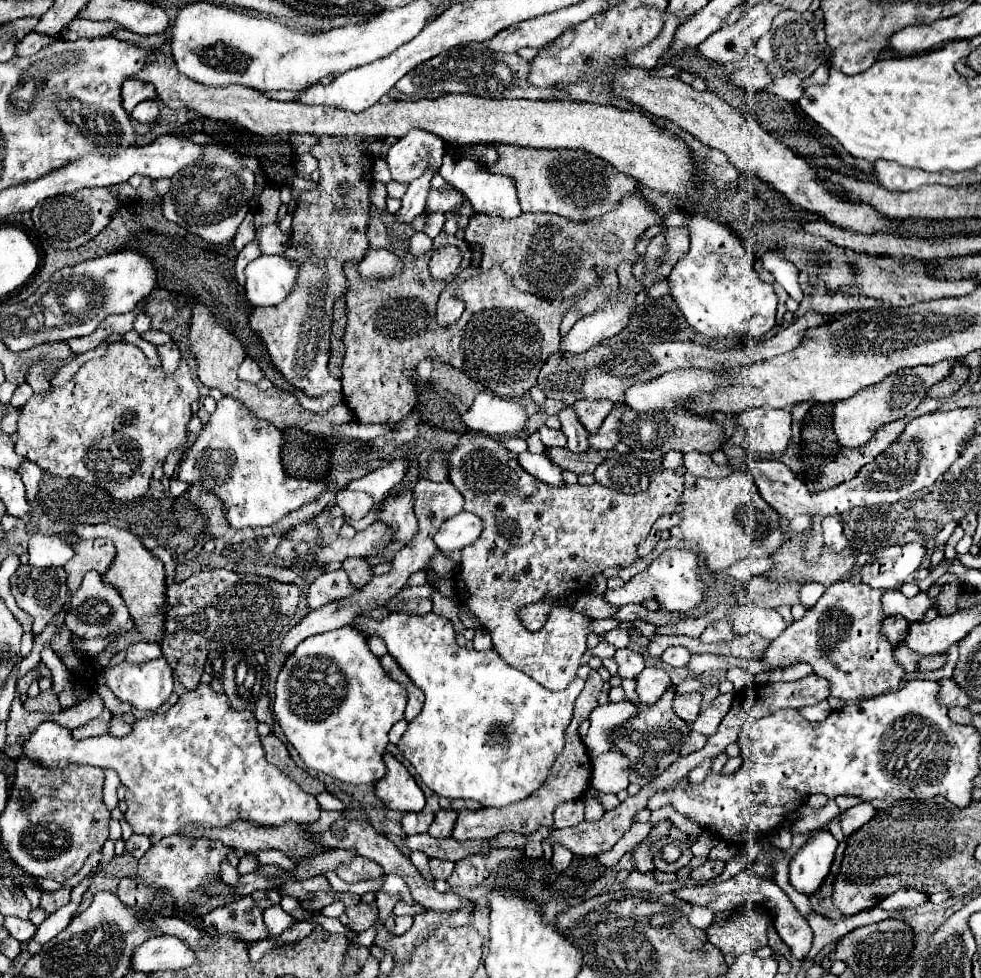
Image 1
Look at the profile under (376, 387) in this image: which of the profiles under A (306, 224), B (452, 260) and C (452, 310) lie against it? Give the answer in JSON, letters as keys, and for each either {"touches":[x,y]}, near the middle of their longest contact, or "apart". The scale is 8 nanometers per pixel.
{"A":{"touches":[344,274]},"B":{"touches":[430,272]},"C":{"touches":[435,311]}}

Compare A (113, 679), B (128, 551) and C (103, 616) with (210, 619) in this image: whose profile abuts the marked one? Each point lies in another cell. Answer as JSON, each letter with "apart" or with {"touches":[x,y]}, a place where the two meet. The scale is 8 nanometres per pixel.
{"A":{"touches":[168,664]},"B":{"touches":[165,572]},"C":"apart"}

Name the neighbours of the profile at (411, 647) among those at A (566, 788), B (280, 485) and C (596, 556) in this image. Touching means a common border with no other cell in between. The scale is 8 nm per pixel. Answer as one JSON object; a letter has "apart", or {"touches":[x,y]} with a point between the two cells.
{"A":{"touches":[548,770]},"B":"apart","C":{"touches":[521,670]}}

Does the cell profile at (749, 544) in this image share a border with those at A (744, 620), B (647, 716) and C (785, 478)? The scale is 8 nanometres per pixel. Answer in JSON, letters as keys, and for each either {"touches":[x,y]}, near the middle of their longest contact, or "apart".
{"A":"apart","B":"apart","C":{"touches":[761,495]}}

